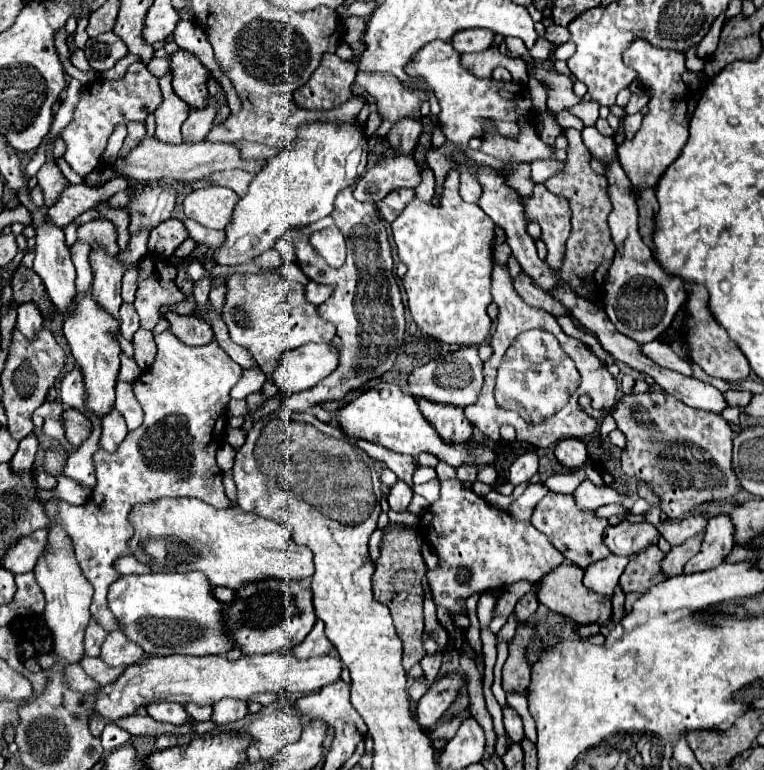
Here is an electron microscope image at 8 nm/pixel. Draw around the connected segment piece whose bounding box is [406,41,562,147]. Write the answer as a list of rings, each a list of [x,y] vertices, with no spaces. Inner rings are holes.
[[[432,41],[424,45],[412,59],[408,61],[408,77],[412,81],[424,81],[428,89],[432,90],[442,107],[438,115],[438,123],[442,133],[446,135],[448,141],[458,143],[462,147],[468,145],[472,137],[484,137],[486,129],[492,121],[496,133],[508,139],[516,139],[520,133],[520,121],[526,121],[528,125],[534,127],[538,137],[548,145],[554,147],[554,141],[558,135],[562,135],[562,127],[554,119],[554,111],[538,111],[532,105],[532,97],[528,91],[528,85],[524,83],[504,83],[496,81],[492,77],[488,79],[476,79],[468,69],[462,67],[460,63],[460,53],[446,41]]]

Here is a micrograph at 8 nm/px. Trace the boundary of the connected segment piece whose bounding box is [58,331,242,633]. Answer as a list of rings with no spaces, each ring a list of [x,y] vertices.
[[[164,331],[164,333],[156,335],[156,345],[158,345],[156,361],[152,363],[150,369],[146,369],[146,371],[134,381],[134,395],[136,395],[140,407],[144,409],[144,423],[140,425],[140,429],[128,433],[128,437],[126,437],[124,443],[116,449],[116,453],[108,453],[108,451],[104,451],[104,449],[98,449],[98,451],[92,455],[94,471],[96,471],[94,505],[92,505],[92,499],[90,499],[90,503],[84,503],[82,507],[71,505],[62,500],[59,502],[58,523],[60,523],[60,527],[64,527],[64,529],[68,531],[68,535],[72,537],[72,541],[74,541],[74,545],[76,545],[76,561],[78,561],[78,565],[80,565],[84,577],[86,577],[86,579],[92,583],[92,587],[94,587],[94,597],[92,597],[92,605],[90,605],[92,617],[94,617],[108,633],[114,631],[114,629],[118,627],[118,623],[116,623],[116,617],[112,615],[112,611],[108,609],[106,595],[108,595],[108,587],[120,577],[120,573],[114,569],[114,561],[116,561],[118,557],[122,557],[122,555],[132,555],[132,551],[130,551],[130,547],[128,547],[128,541],[130,541],[132,535],[134,535],[134,527],[132,527],[130,521],[128,521],[128,515],[130,515],[132,507],[134,507],[134,505],[140,505],[140,503],[154,503],[154,501],[164,499],[164,497],[168,497],[168,499],[194,497],[194,499],[200,499],[200,501],[204,501],[204,503],[208,503],[208,505],[212,505],[212,507],[216,507],[216,509],[226,509],[226,507],[230,505],[230,499],[224,495],[222,471],[220,471],[220,467],[216,465],[216,451],[218,451],[218,447],[220,447],[220,443],[222,443],[222,441],[220,441],[220,435],[216,435],[216,431],[224,431],[224,429],[226,429],[226,407],[228,407],[228,401],[230,401],[230,389],[232,389],[232,387],[238,383],[238,379],[242,377],[242,367],[240,367],[238,363],[234,363],[234,361],[218,347],[216,341],[212,341],[210,345],[204,345],[204,347],[188,347],[188,345],[184,345],[180,339],[176,339],[170,331]]]

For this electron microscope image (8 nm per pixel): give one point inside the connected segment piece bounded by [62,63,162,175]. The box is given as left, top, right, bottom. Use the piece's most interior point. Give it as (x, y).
(104, 104)

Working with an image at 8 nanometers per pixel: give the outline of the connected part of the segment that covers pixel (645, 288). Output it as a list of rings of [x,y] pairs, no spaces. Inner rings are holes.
[[[586,127],[582,131],[582,137],[592,157],[606,163],[606,177],[610,183],[608,193],[614,205],[608,223],[610,223],[612,239],[616,243],[616,257],[602,289],[604,311],[618,331],[636,339],[636,343],[640,345],[650,343],[666,331],[666,327],[672,323],[678,309],[682,309],[686,301],[684,283],[680,277],[674,277],[660,267],[660,263],[654,259],[652,249],[638,235],[638,205],[632,193],[632,183],[616,159],[614,139],[600,135],[594,127]]]

